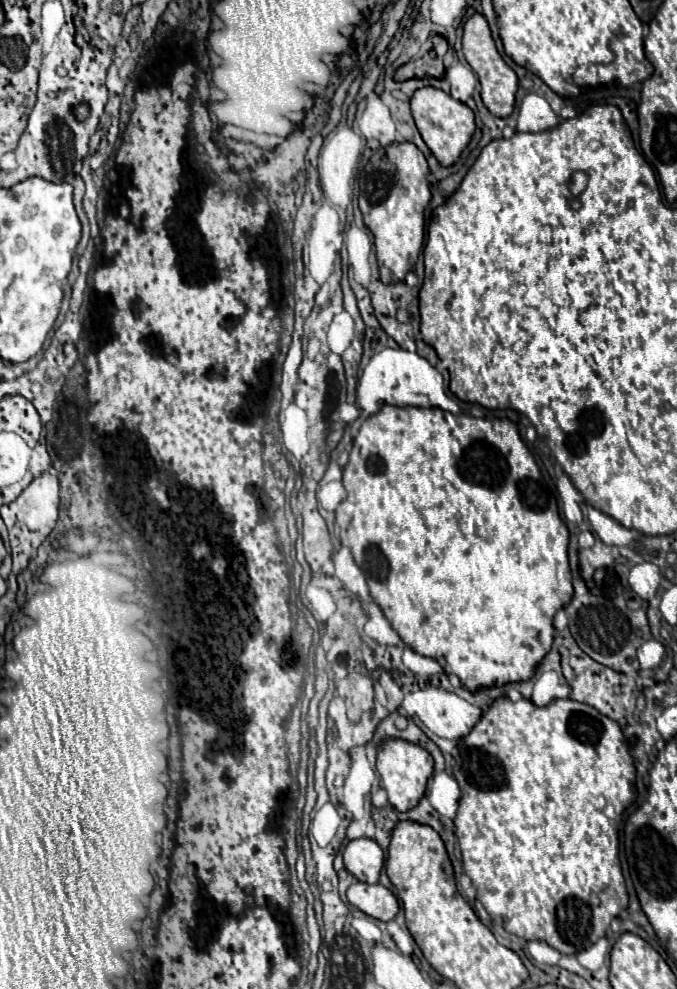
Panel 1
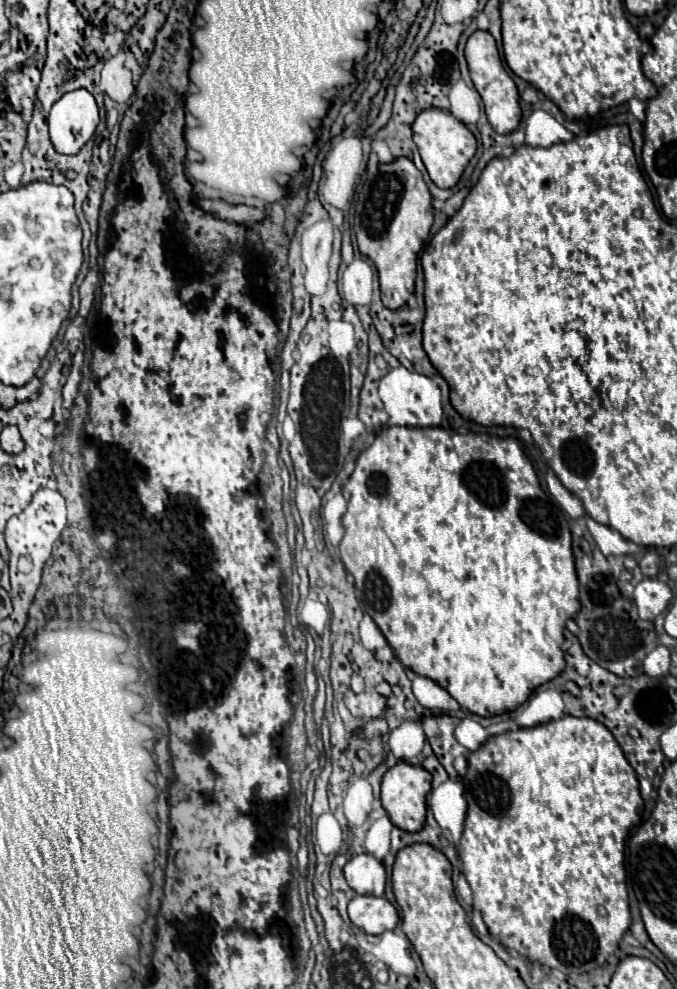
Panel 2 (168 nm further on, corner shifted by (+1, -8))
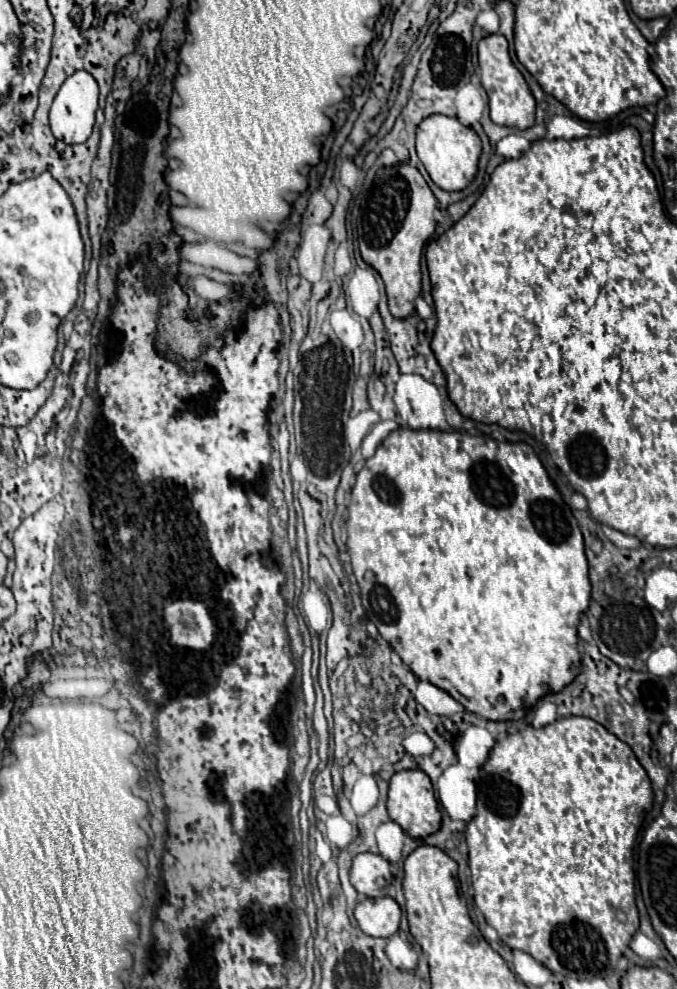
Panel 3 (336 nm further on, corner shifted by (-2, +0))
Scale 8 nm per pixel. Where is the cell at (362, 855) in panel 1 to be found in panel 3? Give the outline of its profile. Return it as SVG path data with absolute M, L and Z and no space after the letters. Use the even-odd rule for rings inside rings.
M364 852L354 856L350 868L350 882L358 890L360 896L386 896L392 884L390 864L372 852Z

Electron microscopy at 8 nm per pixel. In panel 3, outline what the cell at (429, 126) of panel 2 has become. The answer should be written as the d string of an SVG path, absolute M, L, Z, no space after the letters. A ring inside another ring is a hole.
M434 114L434 116L426 116L426 120L418 124L416 152L436 186L440 186L442 190L462 190L470 184L470 180L476 174L482 144L472 128L460 124L452 116Z

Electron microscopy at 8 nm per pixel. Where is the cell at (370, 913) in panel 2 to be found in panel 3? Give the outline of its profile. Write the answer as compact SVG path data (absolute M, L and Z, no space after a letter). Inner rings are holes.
M360 898L354 908L354 918L360 930L368 936L382 936L388 938L398 930L400 924L400 906L394 898Z

